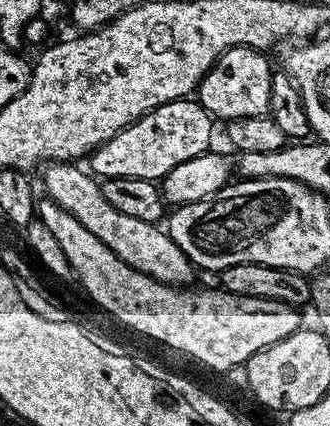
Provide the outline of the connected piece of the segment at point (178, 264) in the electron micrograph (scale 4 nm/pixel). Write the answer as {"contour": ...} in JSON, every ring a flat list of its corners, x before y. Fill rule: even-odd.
{"contour":[[52,162,43,169,46,171,42,174,42,182,46,185,45,197,49,201,55,202,60,208,64,208,64,212,80,220,80,224,84,224,84,228,88,228,88,232,92,232,92,236,96,236,100,244,112,248,112,252,116,252,116,256,120,256,124,264,144,272,149,278,155,278,165,286,182,288,193,283,190,281,196,275,195,267,161,225,136,220,136,216,124,216,124,212,116,212,116,208,112,208,112,204,108,204,108,200,102,195,101,185,85,169,77,170,76,167,74,164]]}

